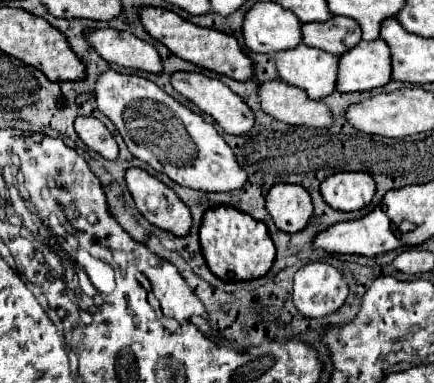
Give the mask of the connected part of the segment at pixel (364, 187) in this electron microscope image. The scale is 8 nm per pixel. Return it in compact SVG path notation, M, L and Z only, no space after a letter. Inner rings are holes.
M337 172L319 186L323 200L335 210L361 210L375 194L375 182L367 172Z

